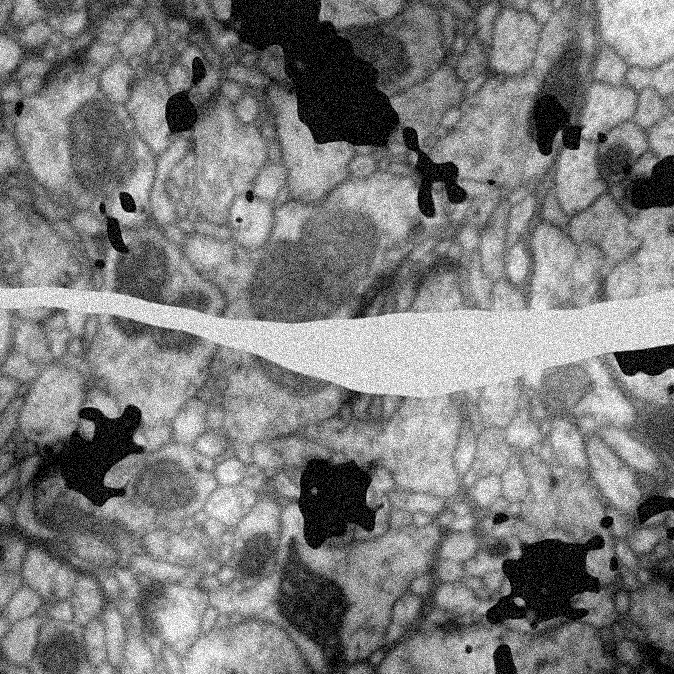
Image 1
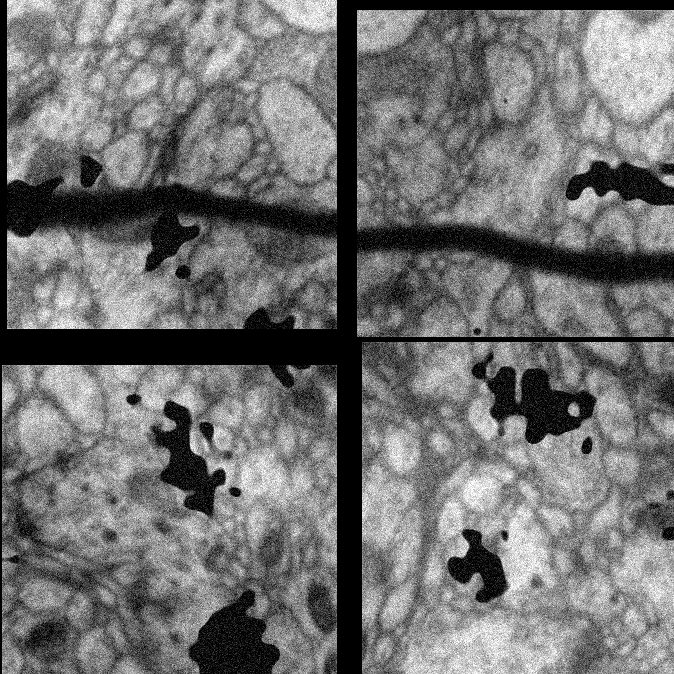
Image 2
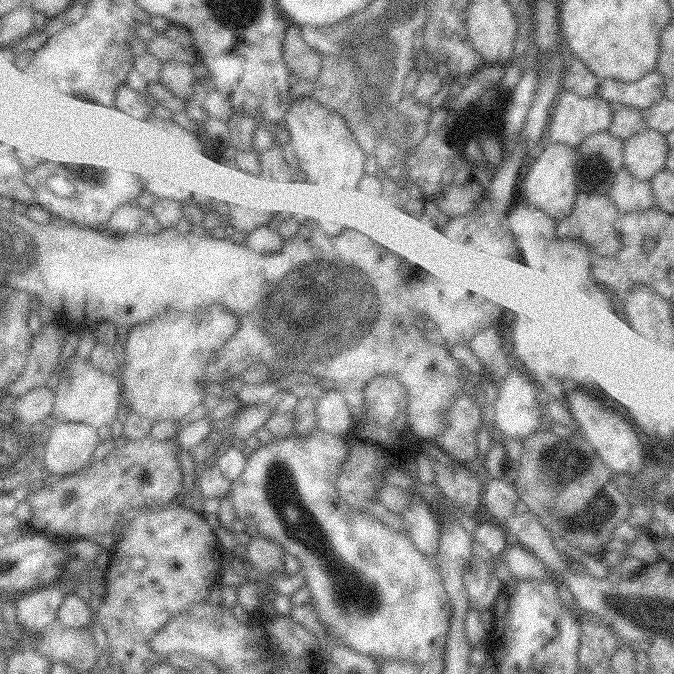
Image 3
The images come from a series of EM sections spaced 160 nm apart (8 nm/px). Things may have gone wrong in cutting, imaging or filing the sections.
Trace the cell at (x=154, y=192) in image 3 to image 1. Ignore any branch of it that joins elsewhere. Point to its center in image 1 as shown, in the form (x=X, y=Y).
(x=151, y=101)

